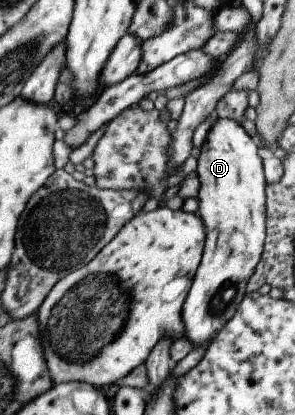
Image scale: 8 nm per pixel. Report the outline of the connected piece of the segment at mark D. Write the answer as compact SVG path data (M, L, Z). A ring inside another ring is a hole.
M216 118L211 124L209 134L205 136L199 156L197 156L197 168L193 175L199 180L199 191L196 196L199 210L197 216L201 218L205 226L205 250L201 254L201 262L195 270L195 278L191 282L191 288L183 301L180 312L184 324L184 336L190 340L194 349L205 342L213 332L217 332L233 316L239 301L245 294L244 288L247 279L253 274L253 269L259 262L263 241L265 240L265 188L262 160L263 155L259 146L245 133L245 130L236 121Z

